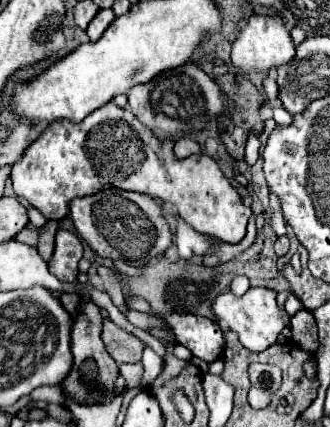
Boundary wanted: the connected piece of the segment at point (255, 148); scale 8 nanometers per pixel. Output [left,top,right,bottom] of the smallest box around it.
[245,131,259,165]

